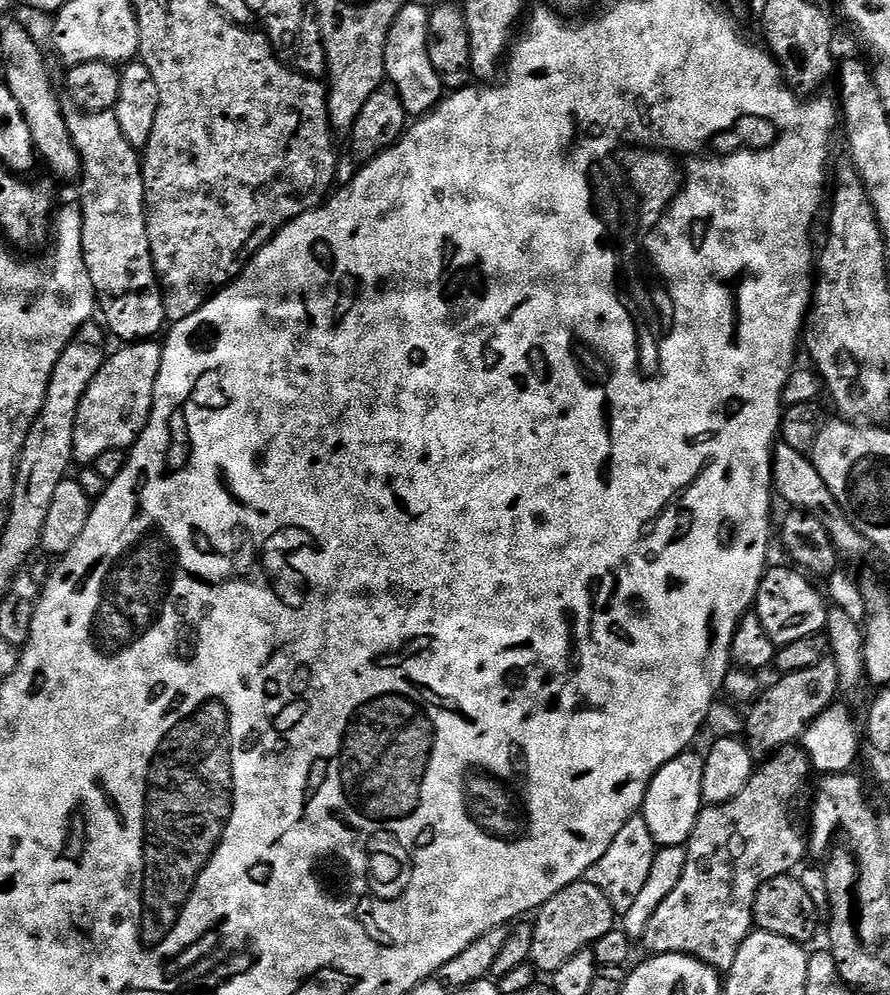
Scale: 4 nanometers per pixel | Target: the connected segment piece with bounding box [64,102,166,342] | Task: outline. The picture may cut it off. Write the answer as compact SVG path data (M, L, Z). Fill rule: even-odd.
M68 102L64 117L80 155L80 249L94 282L99 315L120 342L152 340L165 331L166 317L146 230L141 153L126 142L115 111L89 114Z

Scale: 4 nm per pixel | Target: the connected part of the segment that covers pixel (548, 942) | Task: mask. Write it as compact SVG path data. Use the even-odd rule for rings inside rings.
M585 879L575 880L570 886L558 890L558 894L554 894L554 898L550 898L535 913L530 963L537 973L554 973L566 966L574 954L589 951L602 934L610 934L617 924L617 912L606 894Z

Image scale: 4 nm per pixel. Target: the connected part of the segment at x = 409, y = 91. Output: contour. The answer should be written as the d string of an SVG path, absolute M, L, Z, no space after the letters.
M406 2L402 10L398 10L398 18L394 18L394 26L390 26L390 34L386 34L384 47L384 74L387 83L396 87L398 98L402 98L402 106L406 106L408 115L412 118L427 116L446 96L442 78L438 78L434 65L430 63L428 13L427 7Z

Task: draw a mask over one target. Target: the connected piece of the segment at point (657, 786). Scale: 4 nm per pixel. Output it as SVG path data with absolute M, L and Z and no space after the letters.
M694 750L682 752L660 768L647 788L640 815L657 844L664 841L670 844L687 843L700 816L700 809L704 806L701 794L704 759L701 753L694 752Z

